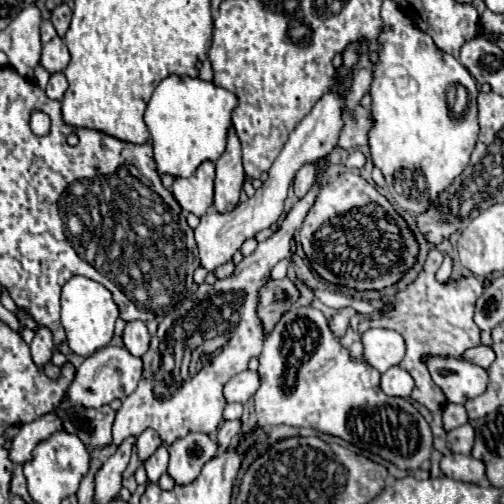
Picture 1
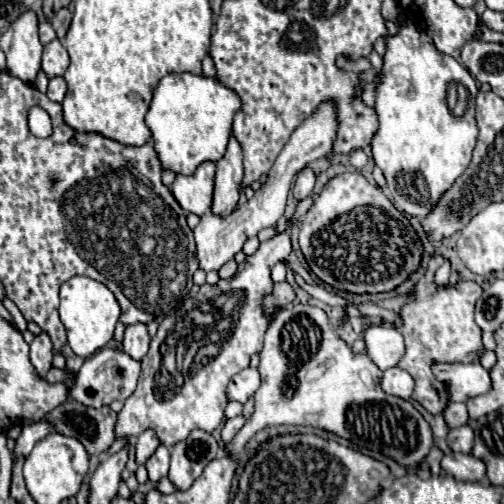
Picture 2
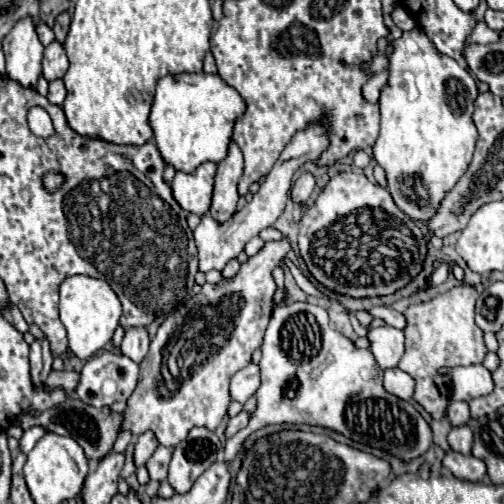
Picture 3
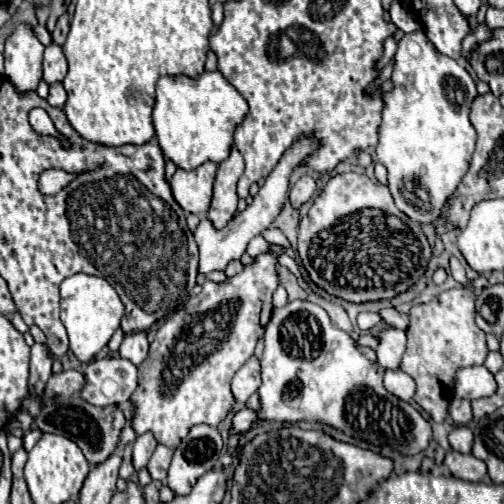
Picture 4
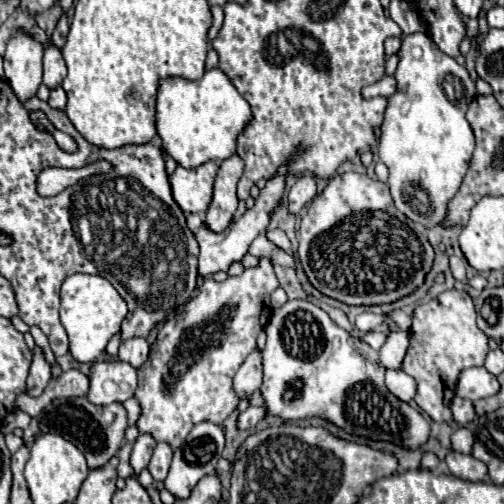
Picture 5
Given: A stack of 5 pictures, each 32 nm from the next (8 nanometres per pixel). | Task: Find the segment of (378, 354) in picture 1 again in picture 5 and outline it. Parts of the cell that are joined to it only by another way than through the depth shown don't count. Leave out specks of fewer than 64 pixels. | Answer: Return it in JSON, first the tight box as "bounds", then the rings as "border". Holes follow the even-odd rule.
{"bounds":[380,332,408,368],"border":[[[390,332],[386,344],[380,348],[380,362],[386,368],[400,368],[404,352],[408,350],[408,332]]]}

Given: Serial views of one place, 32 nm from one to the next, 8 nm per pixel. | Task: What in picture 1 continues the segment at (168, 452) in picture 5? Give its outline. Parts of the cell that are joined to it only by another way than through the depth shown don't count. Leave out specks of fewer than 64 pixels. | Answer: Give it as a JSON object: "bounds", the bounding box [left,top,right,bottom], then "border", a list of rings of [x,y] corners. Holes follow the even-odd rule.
{"bounds":[144,446,168,484],"border":[[[160,446],[160,448],[144,462],[144,468],[146,468],[146,472],[148,472],[148,480],[150,480],[152,484],[156,484],[158,478],[168,472],[168,448],[166,448],[166,446]]]}

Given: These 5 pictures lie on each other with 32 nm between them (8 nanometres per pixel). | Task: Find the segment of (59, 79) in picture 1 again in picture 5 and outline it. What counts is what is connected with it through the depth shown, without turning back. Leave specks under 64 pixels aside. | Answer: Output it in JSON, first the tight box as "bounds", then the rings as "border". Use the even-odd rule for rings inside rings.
{"bounds":[48,86,66,110],"border":[[[62,86],[50,92],[48,104],[50,104],[52,108],[56,108],[56,110],[64,110],[64,108],[66,108],[66,92],[62,90]]]}

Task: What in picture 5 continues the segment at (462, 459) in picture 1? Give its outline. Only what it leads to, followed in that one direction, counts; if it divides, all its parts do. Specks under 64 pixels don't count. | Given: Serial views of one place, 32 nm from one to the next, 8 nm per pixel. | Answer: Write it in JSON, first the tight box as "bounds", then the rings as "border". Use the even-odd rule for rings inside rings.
{"bounds":[446,452,488,482],"border":[[[448,452],[446,464],[454,476],[462,480],[470,480],[470,482],[480,482],[488,474],[488,468],[484,462],[476,460],[474,456],[460,454],[460,452]]]}

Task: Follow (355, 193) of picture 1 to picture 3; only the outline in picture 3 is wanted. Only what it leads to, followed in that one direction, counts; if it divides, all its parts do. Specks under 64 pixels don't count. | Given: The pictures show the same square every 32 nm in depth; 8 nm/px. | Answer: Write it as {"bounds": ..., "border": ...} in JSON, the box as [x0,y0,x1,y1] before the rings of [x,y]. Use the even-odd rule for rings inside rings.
{"bounds":[298,172,428,298],"border":[[[354,172],[328,180],[300,220],[298,246],[310,276],[330,292],[348,298],[390,296],[406,288],[422,272],[428,256],[424,234],[398,210],[390,192]]]}

